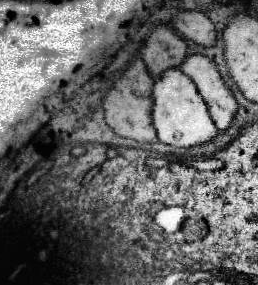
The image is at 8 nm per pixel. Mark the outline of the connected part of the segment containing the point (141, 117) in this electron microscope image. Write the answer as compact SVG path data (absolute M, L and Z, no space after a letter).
M134 60L130 68L122 74L122 78L114 84L114 88L108 92L104 100L104 110L106 110L106 124L124 138L132 138L138 142L158 142L154 124L152 124L152 88L154 88L154 78L148 76L146 64L142 60Z

